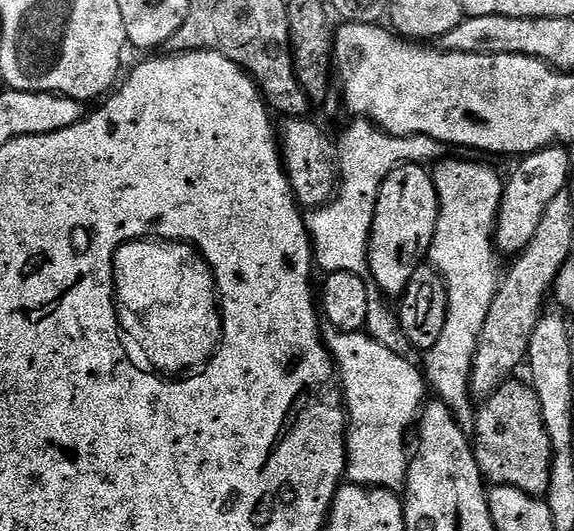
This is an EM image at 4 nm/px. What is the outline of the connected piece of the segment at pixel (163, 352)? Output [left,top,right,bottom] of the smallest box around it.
[113,242,221,376]

